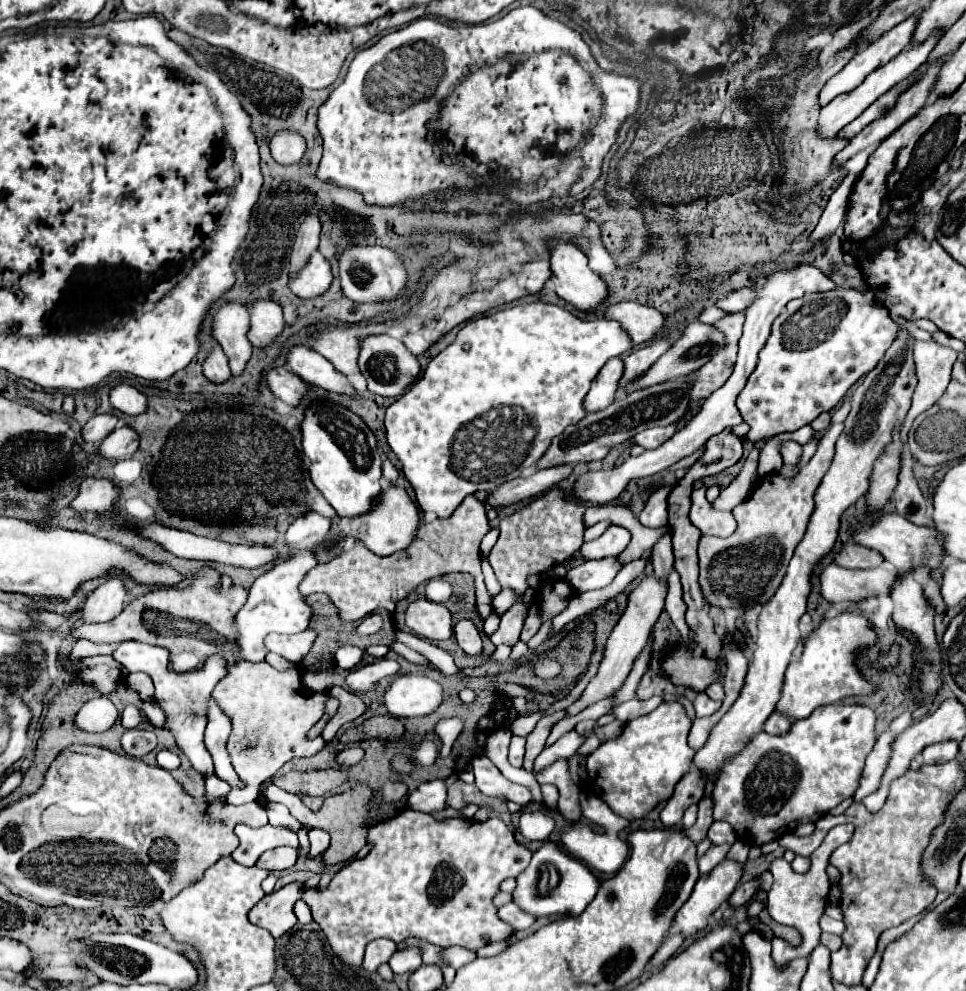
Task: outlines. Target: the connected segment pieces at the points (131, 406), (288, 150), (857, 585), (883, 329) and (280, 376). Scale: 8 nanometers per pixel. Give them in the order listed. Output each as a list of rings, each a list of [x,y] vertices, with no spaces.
[[[117,383],[111,387],[109,391],[111,397],[111,405],[115,409],[119,409],[125,415],[139,415],[147,409],[147,399],[141,391],[137,391],[133,385],[129,383]]]
[[[283,129],[283,133],[275,133],[269,141],[271,155],[277,163],[289,165],[301,161],[305,153],[305,139],[301,133],[295,133],[293,129]]]
[[[835,563],[825,565],[823,573],[819,575],[819,593],[829,603],[851,603],[861,601],[865,597],[887,595],[891,585],[897,581],[897,569],[843,569]]]
[[[839,287],[825,293],[807,293],[801,299],[791,301],[775,319],[771,335],[759,351],[757,367],[735,401],[741,417],[751,425],[751,441],[773,437],[783,431],[795,431],[809,425],[819,413],[831,411],[845,397],[849,387],[877,365],[895,335],[897,323],[891,321],[885,305],[875,299],[873,291]]]
[[[273,367],[265,375],[265,383],[267,383],[269,391],[287,405],[299,405],[301,397],[307,391],[307,385],[295,373],[291,373],[287,367]]]

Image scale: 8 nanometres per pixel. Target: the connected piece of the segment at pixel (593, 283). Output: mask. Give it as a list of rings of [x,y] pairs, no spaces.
[[[559,241],[551,249],[551,281],[555,293],[581,311],[595,309],[607,297],[607,285],[587,267],[585,253],[571,241]]]

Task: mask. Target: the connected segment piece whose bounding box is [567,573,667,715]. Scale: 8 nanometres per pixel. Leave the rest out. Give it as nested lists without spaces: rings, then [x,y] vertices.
[[[651,573],[651,575],[643,577],[641,583],[629,593],[627,607],[625,607],[621,619],[617,621],[617,625],[613,627],[609,639],[607,639],[605,653],[603,653],[603,661],[601,661],[601,665],[599,665],[599,673],[597,673],[597,677],[585,687],[583,695],[579,697],[579,701],[575,701],[575,703],[567,709],[569,715],[577,715],[577,713],[583,711],[587,705],[591,705],[591,703],[595,703],[595,701],[599,701],[599,699],[609,697],[613,691],[617,691],[617,689],[623,685],[623,681],[627,679],[627,675],[629,675],[629,671],[631,671],[631,665],[633,665],[635,657],[643,651],[643,647],[645,647],[645,643],[647,643],[647,639],[649,639],[651,627],[655,625],[657,617],[659,617],[661,611],[663,611],[665,595],[667,595],[667,587],[663,587],[663,583],[665,583],[665,581],[657,579],[657,575]]]

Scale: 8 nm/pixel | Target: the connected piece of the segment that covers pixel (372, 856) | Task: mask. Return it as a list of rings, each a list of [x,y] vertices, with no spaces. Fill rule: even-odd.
[[[405,809],[391,821],[371,827],[367,839],[373,845],[371,851],[363,859],[355,859],[343,867],[325,891],[301,891],[299,883],[285,885],[279,891],[265,895],[251,909],[249,921],[267,929],[273,939],[279,939],[296,924],[296,920],[293,920],[293,905],[297,899],[303,899],[313,913],[313,919],[325,931],[333,951],[345,963],[355,967],[361,965],[363,949],[373,939],[387,938],[399,943],[407,937],[419,937],[439,947],[459,945],[469,951],[477,951],[483,945],[505,941],[515,933],[509,923],[499,919],[493,897],[499,893],[501,881],[519,875],[529,865],[533,853],[515,841],[513,831],[509,831],[505,823],[497,819],[489,819],[485,823],[459,819],[437,823],[431,815]]]

